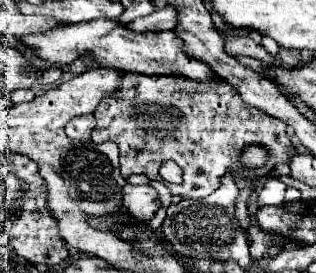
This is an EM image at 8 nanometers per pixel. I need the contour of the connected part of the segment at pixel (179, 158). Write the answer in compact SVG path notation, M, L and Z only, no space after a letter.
M120 72L120 86L100 102L100 106L94 112L96 128L92 132L94 142L114 142L120 150L120 172L124 178L130 174L146 174L152 180L158 180L166 184L166 180L160 176L160 166L168 160L176 162L184 172L182 184L166 184L170 188L170 194L180 194L182 198L204 198L212 194L220 186L220 176L226 170L236 170L240 166L236 160L246 144L260 144L270 150L270 158L266 162L266 174L272 172L278 164L288 164L292 156L296 154L296 148L290 142L288 126L286 122L280 122L268 114L262 114L254 106L248 106L246 102L240 102L240 94L232 90L232 86L224 84L200 84L192 82L188 78L176 78L176 76L152 76L144 78L144 74L132 74L132 72Z

